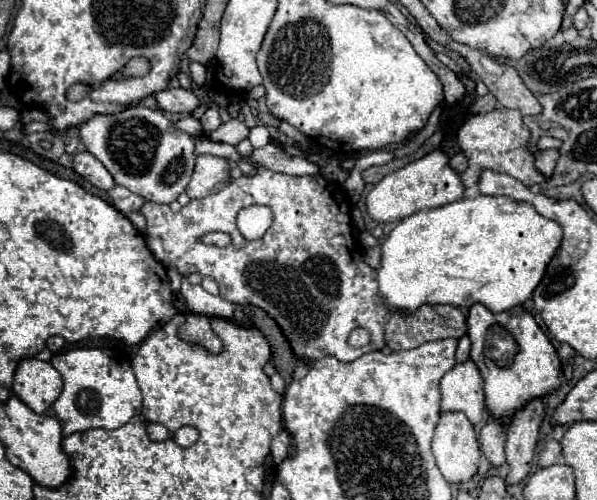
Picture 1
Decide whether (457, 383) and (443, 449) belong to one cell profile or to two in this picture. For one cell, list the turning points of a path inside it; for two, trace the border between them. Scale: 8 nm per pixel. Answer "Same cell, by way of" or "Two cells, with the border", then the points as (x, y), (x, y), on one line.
Two cells, with the border (441, 413), (464, 413), (468, 417), (468, 420), (470, 420), (470, 422), (475, 426)

